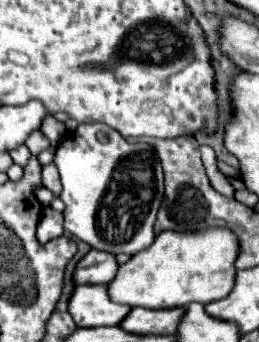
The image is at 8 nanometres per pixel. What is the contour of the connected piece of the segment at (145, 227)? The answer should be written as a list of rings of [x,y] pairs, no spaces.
[[[78,124],[78,128],[58,146],[54,164],[58,166],[60,182],[62,182],[60,198],[66,204],[66,210],[64,210],[64,230],[66,230],[66,234],[76,236],[78,240],[90,244],[96,250],[104,250],[104,252],[112,252],[112,254],[120,254],[120,252],[136,254],[136,252],[148,248],[154,242],[152,226],[154,226],[154,220],[156,220],[156,210],[158,210],[158,206],[160,206],[160,202],[164,198],[164,176],[162,176],[162,164],[158,160],[158,154],[156,154],[156,150],[150,144],[146,144],[146,142],[128,142],[114,128],[110,128],[106,124]]]

